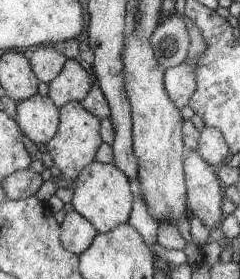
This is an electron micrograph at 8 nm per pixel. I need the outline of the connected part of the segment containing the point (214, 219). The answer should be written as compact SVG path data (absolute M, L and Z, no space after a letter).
M189 151L185 175L191 216L199 218L211 233L221 233L217 225L221 223L221 199L224 197L213 165L197 151Z

